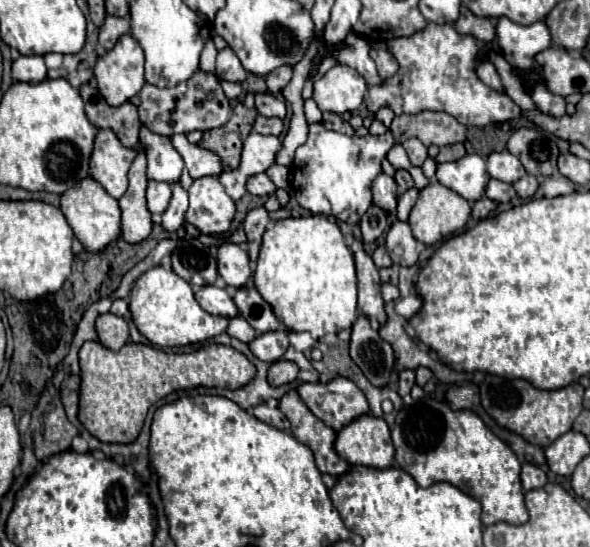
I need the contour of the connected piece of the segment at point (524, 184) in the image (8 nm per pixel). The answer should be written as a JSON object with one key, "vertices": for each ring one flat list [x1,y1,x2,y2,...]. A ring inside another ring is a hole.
{"vertices":[[531,174,519,178,519,180,513,184,513,188,517,190,517,194,519,194,521,198,531,198,531,196,537,192,538,186,538,179,535,178,535,176,531,176]]}

